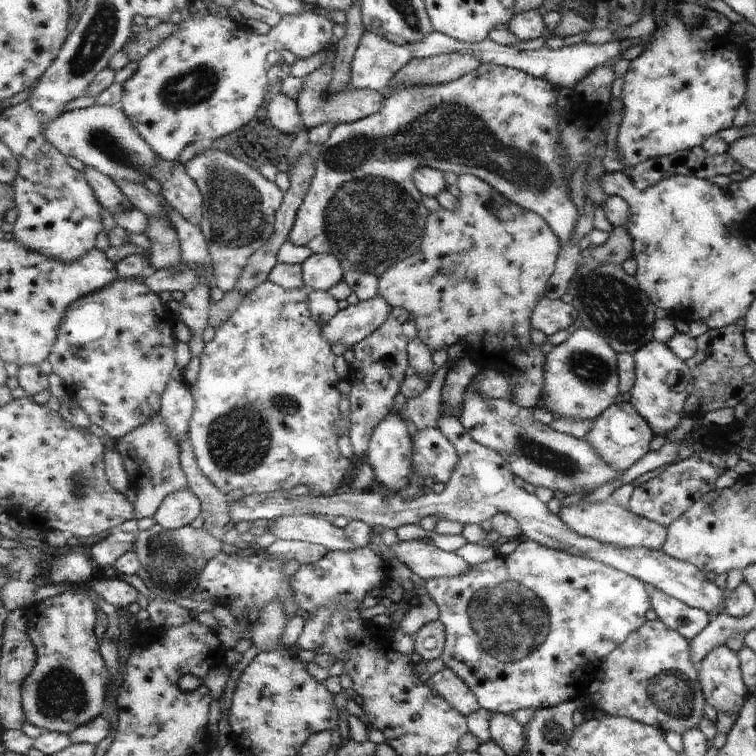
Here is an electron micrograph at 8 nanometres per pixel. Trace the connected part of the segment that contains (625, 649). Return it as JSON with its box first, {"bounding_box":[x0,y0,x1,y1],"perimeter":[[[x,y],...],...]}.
{"bounding_box":[595,619,704,734],"perimeter":[[[659,619],[646,621],[631,633],[621,646],[603,658],[599,673],[603,673],[603,677],[599,680],[601,699],[595,708],[605,715],[634,719],[655,727],[663,734],[670,732],[681,734],[684,730],[697,726],[704,716],[701,709],[704,698],[699,686],[697,666],[692,663],[690,657],[689,641],[679,636],[679,633],[668,629],[666,623]]]}

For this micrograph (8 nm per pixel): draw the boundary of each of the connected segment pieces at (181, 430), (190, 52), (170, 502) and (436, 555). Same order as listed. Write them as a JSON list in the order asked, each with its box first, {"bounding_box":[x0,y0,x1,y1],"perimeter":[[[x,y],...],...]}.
[{"bounding_box":[160,379,195,442],"perimeter":[[[171,379],[162,396],[160,414],[174,441],[180,442],[188,434],[194,413],[195,399],[190,385],[183,379]]]},{"bounding_box":[118,10,335,161],"perimeter":[[[307,10],[282,17],[279,24],[266,35],[258,35],[246,31],[239,22],[228,16],[221,18],[208,12],[201,16],[190,16],[181,20],[171,36],[163,39],[157,48],[138,61],[135,73],[122,84],[122,97],[118,105],[161,159],[177,161],[189,144],[197,141],[205,143],[231,134],[261,113],[261,104],[265,102],[265,94],[269,89],[269,52],[287,49],[297,59],[305,61],[323,52],[335,41],[333,24],[329,16]]]},{"bounding_box":[154,488,202,530],"perimeter":[[[187,488],[171,493],[159,507],[154,519],[163,528],[177,530],[197,520],[201,513],[202,502]]]},{"bounding_box":[391,541,471,579],"perimeter":[[[397,541],[391,549],[398,560],[421,579],[454,577],[471,567],[457,554],[438,549],[431,542]]]}]

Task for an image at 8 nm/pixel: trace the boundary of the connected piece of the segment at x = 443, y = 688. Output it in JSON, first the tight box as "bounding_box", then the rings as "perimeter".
{"bounding_box":[427,666,482,716],"perimeter":[[[447,666],[432,675],[427,680],[427,684],[435,694],[446,698],[447,702],[450,702],[451,706],[457,708],[461,714],[469,716],[482,708],[474,690],[471,690],[471,687]]]}

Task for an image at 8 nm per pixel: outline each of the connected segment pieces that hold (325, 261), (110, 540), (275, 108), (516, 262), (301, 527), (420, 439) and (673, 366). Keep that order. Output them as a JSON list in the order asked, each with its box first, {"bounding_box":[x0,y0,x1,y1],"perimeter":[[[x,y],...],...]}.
[{"bounding_box":[302,253,345,290],"perimeter":[[[313,253],[302,264],[302,275],[306,288],[329,290],[331,286],[345,280],[345,270],[342,262],[334,254]]]},{"bounding_box":[90,529,135,567],"perimeter":[[[114,529],[90,546],[90,558],[97,567],[111,567],[126,551],[131,551],[135,541],[135,533],[126,533],[121,529]]]},{"bounding_box":[267,94,304,135],"perimeter":[[[281,94],[271,98],[267,118],[270,119],[275,128],[288,135],[293,135],[293,132],[299,126],[304,128],[303,117],[301,116],[297,100],[291,100],[291,98]]]},{"bounding_box":[379,173,562,410],"perimeter":[[[465,173],[457,176],[457,187],[460,190],[458,196],[460,205],[456,209],[440,209],[430,212],[428,216],[426,233],[422,242],[421,250],[412,257],[399,261],[398,265],[391,267],[386,273],[380,276],[379,296],[385,298],[392,308],[401,307],[407,309],[411,314],[414,322],[418,326],[418,337],[433,351],[447,350],[455,344],[462,344],[465,348],[465,354],[472,357],[481,370],[495,369],[505,373],[513,384],[510,396],[511,401],[519,403],[522,407],[529,410],[541,404],[542,392],[546,384],[546,356],[544,350],[540,350],[538,345],[533,345],[531,334],[533,334],[532,314],[535,307],[545,298],[547,292],[547,282],[554,276],[558,264],[558,256],[561,252],[562,244],[558,234],[551,228],[551,225],[540,214],[530,210],[525,210],[516,202],[509,200],[504,194],[496,191],[491,184],[478,176]]]},{"bounding_box":[270,515,358,551],"perimeter":[[[293,515],[272,520],[270,532],[277,539],[309,541],[326,546],[330,551],[355,551],[358,548],[344,529],[333,526],[321,515]]]},{"bounding_box":[411,427,459,483],"perimeter":[[[439,427],[417,431],[414,440],[414,457],[411,464],[414,468],[414,478],[420,474],[431,476],[436,482],[446,483],[451,480],[459,456],[454,443],[442,433]]]},{"bounding_box":[628,340,693,441],"perimeter":[[[653,340],[649,341],[648,343],[645,343],[641,348],[638,348],[636,351],[632,353],[633,362],[634,362],[634,385],[630,388],[630,399],[628,400],[628,403],[646,420],[647,424],[649,424],[650,429],[653,432],[653,436],[662,436],[662,438],[666,441],[665,437],[669,436],[677,426],[681,424],[679,420],[681,420],[683,414],[682,414],[682,408],[685,398],[691,395],[691,392],[693,391],[692,388],[692,376],[690,373],[690,370],[687,368],[687,365],[684,363],[684,361],[679,360],[663,343],[658,343]]]}]

